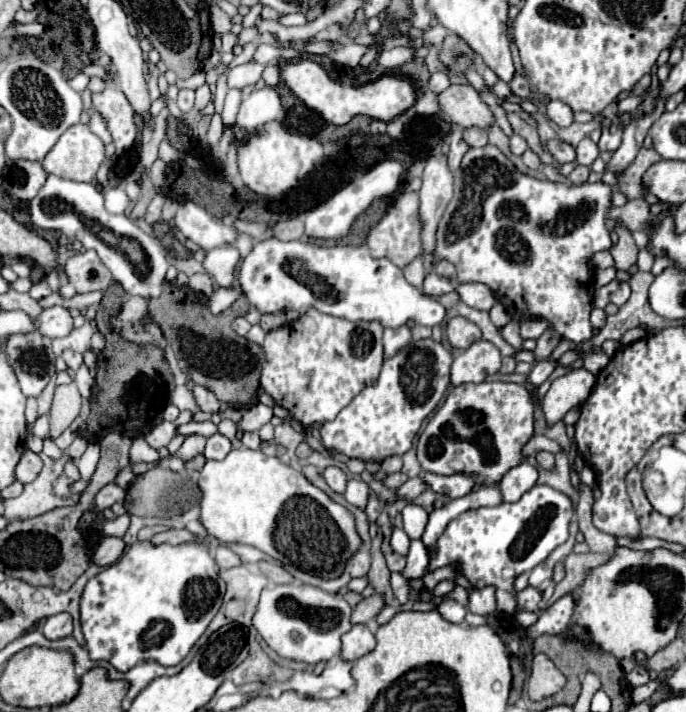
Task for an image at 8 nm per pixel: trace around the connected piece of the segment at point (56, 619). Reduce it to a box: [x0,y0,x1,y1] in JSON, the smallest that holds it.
[43,613,73,639]

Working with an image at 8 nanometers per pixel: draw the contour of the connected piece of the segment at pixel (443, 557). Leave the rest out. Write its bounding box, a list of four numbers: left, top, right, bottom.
[429,485,573,615]

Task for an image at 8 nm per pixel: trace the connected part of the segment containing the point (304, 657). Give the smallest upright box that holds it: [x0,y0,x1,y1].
[253,583,351,665]

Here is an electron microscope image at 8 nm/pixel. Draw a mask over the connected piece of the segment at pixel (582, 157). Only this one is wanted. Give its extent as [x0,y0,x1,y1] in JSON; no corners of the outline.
[575,137,599,167]

